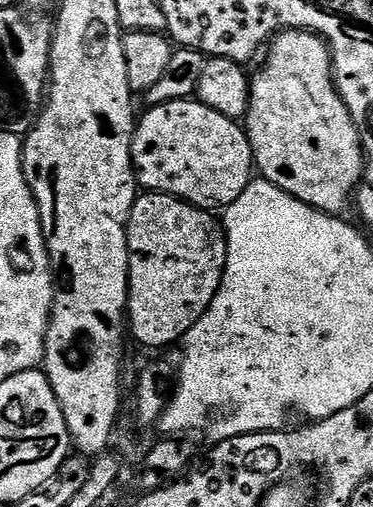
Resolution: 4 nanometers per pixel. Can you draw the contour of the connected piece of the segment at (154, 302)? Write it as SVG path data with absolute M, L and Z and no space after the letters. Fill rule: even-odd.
M154 192L140 193L131 209L131 219L127 225L127 247L131 253L129 260L129 334L143 346L171 346L178 343L201 320L201 316L211 306L215 293L219 291L219 285L225 272L227 263L227 233L223 231L220 219L210 210L202 210L200 206L194 206L191 202L184 202L182 198L174 198L172 194L156 194Z

